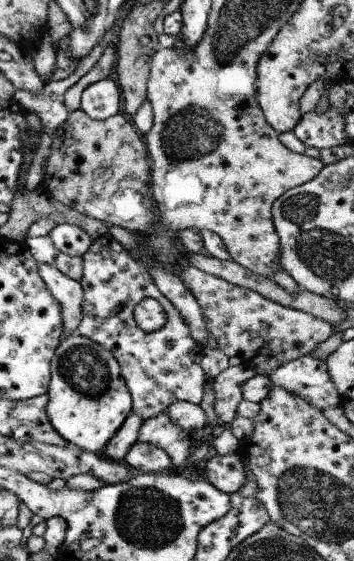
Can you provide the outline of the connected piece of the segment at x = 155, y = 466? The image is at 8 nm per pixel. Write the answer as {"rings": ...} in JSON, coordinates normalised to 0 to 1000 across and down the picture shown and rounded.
{"rings":[[[379,788],[345,822],[381,843],[446,843],[480,832],[483,818],[463,804],[424,791]]]}

